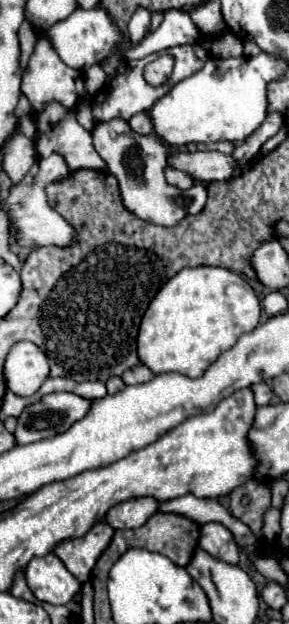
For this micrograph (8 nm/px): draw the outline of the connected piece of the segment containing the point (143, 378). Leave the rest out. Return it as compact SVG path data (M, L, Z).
M140 364L140 366L136 366L136 368L128 368L128 372L122 374L122 380L124 380L126 386L144 384L144 382L148 382L148 380L152 380L152 378L154 378L154 374L152 374L144 364Z

